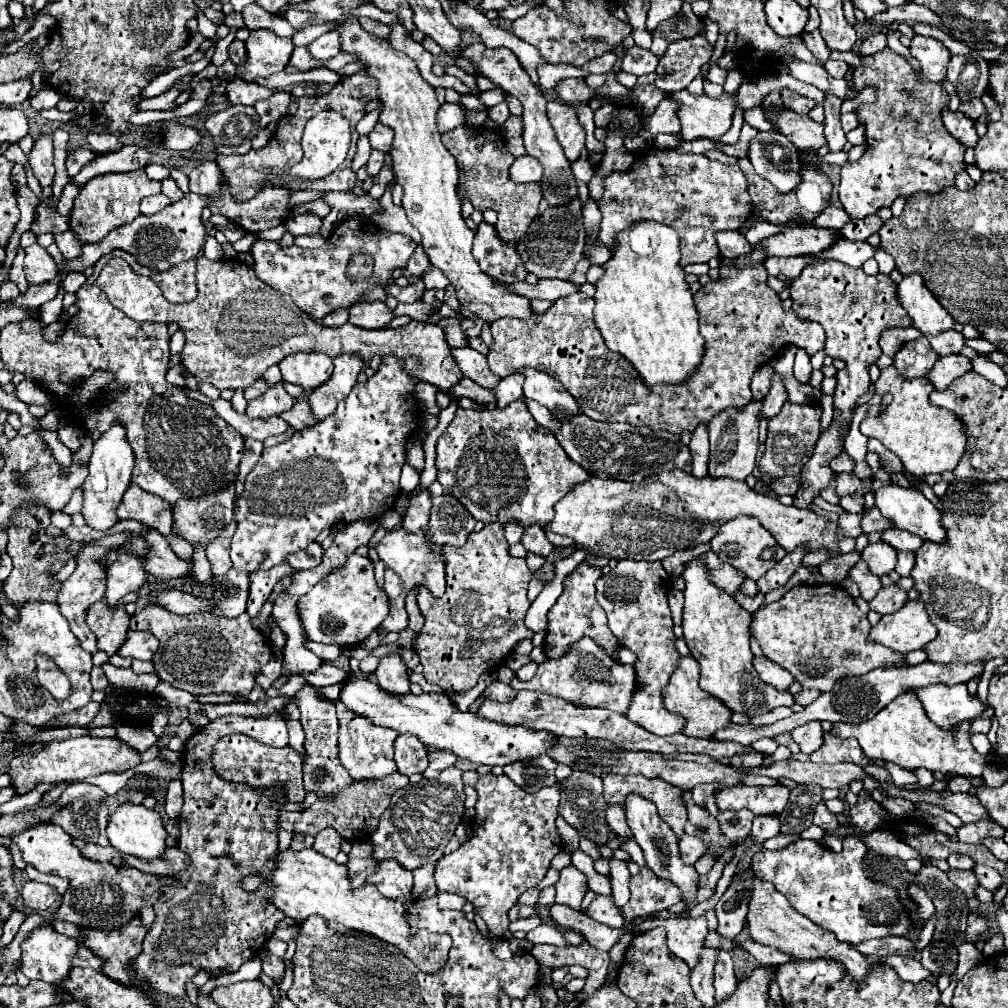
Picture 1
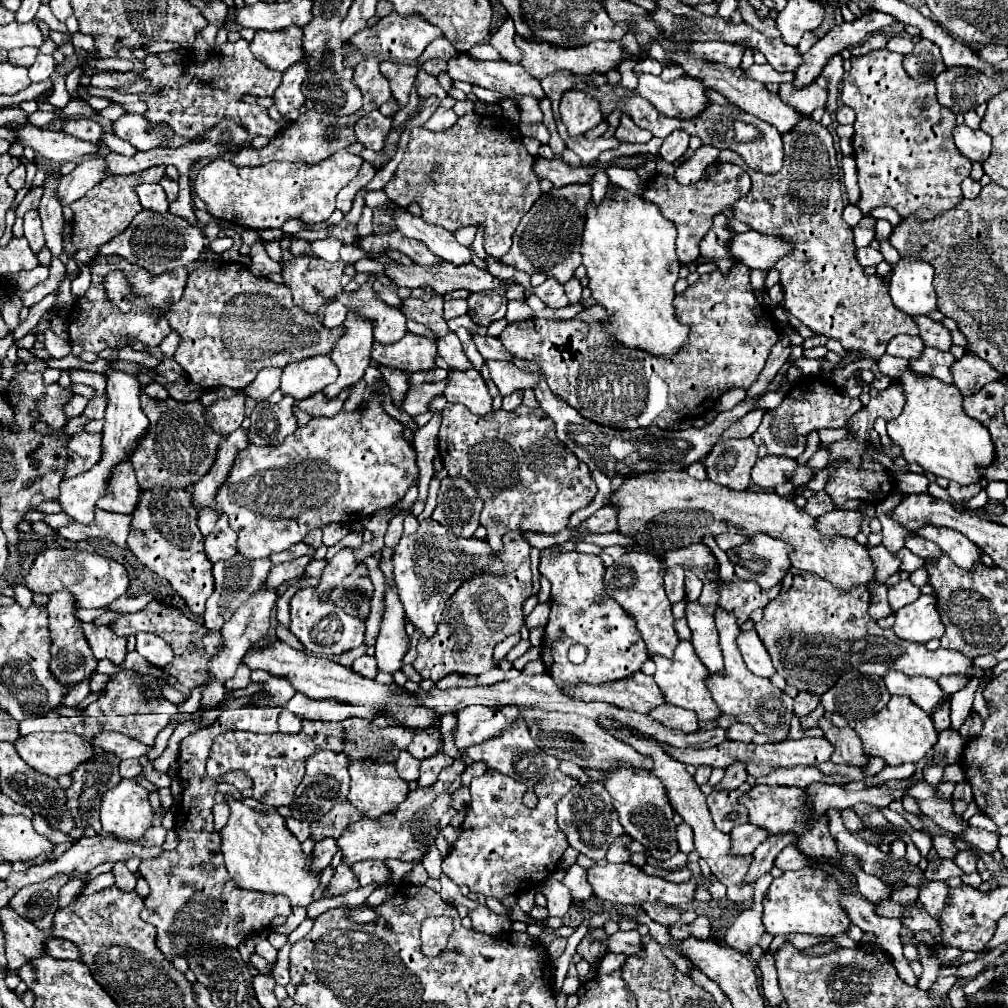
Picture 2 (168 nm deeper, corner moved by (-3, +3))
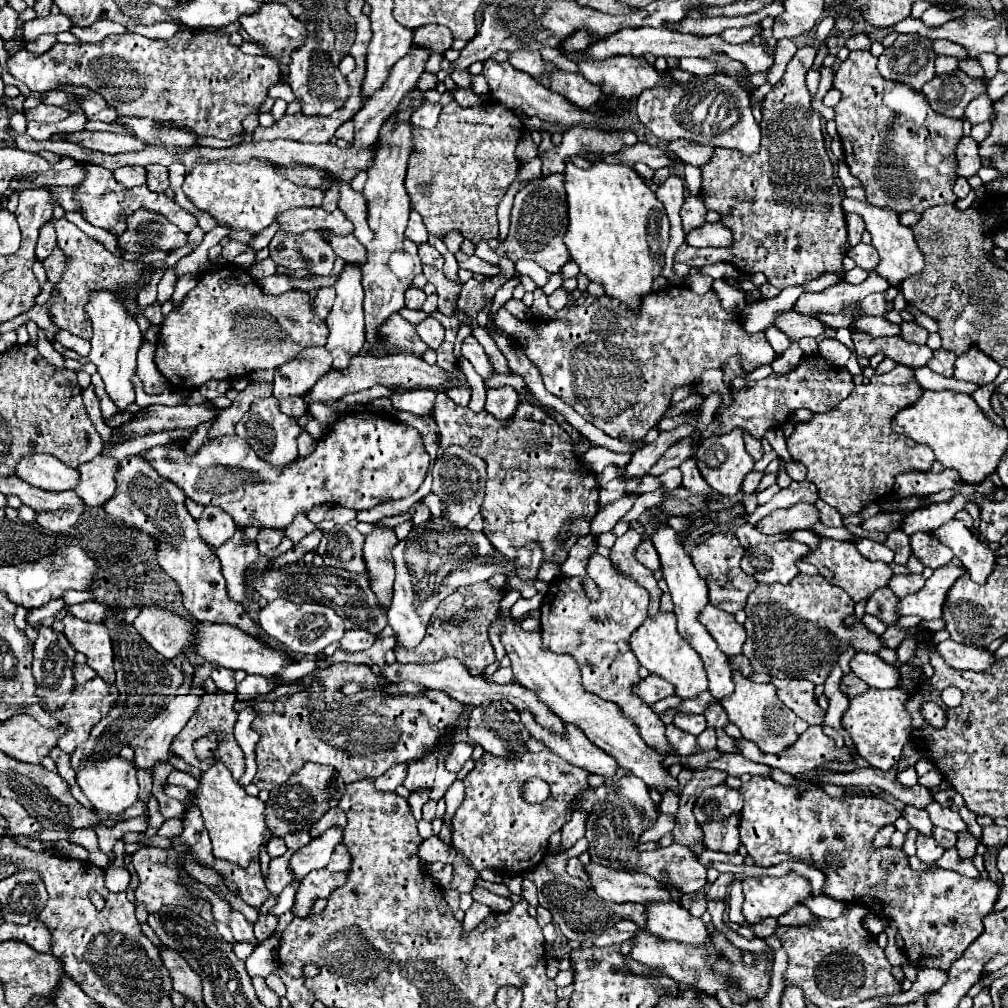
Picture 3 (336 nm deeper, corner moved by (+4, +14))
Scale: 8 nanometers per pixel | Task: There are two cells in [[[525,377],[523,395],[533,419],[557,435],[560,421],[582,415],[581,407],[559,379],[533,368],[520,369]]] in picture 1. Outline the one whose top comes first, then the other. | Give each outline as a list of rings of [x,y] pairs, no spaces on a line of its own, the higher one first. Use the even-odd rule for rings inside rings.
[[[533,368],[520,369],[525,377],[523,395],[546,406],[557,421],[566,421],[570,417],[582,415],[581,407],[559,379]]]
[[[526,399],[526,406],[533,415],[533,419],[539,423],[543,428],[549,430],[554,435],[557,435],[558,429],[560,429],[560,421],[557,421],[546,406],[534,402],[534,400]]]

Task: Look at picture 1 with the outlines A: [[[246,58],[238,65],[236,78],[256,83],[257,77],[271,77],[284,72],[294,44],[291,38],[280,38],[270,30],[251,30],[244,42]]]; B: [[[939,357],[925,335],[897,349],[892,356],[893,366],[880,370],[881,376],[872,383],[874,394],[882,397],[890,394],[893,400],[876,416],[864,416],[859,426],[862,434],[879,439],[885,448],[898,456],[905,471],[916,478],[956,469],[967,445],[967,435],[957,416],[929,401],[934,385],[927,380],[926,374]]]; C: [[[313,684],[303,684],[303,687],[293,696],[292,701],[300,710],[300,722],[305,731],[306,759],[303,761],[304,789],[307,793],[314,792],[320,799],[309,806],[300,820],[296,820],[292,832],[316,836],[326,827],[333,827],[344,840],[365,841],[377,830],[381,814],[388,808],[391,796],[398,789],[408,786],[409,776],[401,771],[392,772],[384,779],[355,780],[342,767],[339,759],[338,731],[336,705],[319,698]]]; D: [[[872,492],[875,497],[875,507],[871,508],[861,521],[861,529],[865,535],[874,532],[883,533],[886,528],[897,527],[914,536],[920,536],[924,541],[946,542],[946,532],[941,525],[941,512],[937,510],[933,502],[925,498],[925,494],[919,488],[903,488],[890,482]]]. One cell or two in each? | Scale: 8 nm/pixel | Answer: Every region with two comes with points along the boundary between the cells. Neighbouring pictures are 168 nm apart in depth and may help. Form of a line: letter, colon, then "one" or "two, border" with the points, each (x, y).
A: one
B: two, border (892, 366), (907, 378), (925, 377)
C: two, border (352, 779), (346, 786), (320, 798)
D: two, border (876, 506), (885, 517), (894, 526)

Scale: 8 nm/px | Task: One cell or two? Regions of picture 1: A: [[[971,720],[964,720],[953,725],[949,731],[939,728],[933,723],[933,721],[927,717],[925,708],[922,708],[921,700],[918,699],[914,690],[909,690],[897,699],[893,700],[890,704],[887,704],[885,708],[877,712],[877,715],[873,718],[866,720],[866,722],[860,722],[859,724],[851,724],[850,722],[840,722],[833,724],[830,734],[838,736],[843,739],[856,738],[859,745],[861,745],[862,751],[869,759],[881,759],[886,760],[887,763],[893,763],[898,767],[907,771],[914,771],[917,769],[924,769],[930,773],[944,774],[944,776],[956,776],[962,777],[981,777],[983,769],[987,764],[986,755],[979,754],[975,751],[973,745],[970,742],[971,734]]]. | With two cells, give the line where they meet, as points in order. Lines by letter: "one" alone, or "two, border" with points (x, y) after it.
A: one

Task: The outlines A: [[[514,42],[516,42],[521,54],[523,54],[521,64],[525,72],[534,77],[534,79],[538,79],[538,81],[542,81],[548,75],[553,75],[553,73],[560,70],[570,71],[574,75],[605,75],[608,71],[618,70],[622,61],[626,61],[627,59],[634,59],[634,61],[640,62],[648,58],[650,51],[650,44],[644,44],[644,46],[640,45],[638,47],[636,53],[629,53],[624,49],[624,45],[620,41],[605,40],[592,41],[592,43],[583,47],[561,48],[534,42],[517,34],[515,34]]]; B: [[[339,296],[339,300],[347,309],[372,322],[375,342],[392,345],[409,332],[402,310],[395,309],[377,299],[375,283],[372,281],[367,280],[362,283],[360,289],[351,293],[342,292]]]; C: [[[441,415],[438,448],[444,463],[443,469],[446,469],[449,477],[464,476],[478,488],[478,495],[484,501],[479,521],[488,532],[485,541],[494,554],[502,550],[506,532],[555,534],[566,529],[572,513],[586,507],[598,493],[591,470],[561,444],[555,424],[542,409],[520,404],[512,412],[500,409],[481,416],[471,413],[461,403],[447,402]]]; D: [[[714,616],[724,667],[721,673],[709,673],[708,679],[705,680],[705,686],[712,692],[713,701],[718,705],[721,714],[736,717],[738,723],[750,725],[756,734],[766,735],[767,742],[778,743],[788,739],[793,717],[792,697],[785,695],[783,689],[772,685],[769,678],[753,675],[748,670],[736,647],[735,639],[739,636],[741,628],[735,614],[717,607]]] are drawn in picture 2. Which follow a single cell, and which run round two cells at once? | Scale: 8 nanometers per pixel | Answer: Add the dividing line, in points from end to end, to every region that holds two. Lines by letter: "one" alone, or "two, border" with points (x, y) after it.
A: one
B: one
C: one
D: one

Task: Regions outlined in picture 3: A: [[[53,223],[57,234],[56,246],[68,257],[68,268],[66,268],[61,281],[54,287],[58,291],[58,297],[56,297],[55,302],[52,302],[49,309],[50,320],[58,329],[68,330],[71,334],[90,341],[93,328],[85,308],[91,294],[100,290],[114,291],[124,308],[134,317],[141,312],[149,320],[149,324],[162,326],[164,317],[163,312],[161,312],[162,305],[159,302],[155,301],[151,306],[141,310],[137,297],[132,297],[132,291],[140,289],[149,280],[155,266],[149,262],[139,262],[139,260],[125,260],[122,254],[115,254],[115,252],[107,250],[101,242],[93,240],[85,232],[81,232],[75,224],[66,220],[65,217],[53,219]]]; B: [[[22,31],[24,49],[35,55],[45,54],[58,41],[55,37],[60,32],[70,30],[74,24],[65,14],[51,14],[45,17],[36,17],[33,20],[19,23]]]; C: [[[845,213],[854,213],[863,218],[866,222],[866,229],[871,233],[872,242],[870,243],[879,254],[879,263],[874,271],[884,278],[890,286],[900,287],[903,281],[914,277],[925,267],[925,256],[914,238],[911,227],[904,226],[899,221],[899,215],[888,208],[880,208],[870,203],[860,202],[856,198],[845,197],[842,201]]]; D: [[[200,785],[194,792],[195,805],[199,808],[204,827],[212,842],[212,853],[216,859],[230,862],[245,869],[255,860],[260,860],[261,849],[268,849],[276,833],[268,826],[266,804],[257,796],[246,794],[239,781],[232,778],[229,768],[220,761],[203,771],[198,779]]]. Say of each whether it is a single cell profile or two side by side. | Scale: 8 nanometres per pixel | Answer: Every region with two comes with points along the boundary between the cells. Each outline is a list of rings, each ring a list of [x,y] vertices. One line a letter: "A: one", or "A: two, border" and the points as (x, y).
A: one
B: two, border (54, 35), (52, 33), (45, 33), (25, 44)
C: one
D: one

